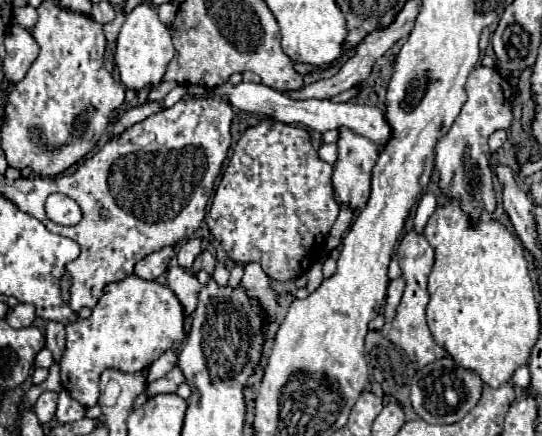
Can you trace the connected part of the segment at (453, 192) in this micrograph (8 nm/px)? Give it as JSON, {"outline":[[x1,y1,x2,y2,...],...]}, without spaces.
{"outline":[[477,66,467,78,467,102,461,108,461,114,455,118,449,132,437,144,435,172,439,174,439,190,447,198,461,204,461,210,467,214,471,226,485,220,497,208,497,198,493,190,493,172,489,168,489,136,499,128,511,126,511,84,495,70,487,66]]}

